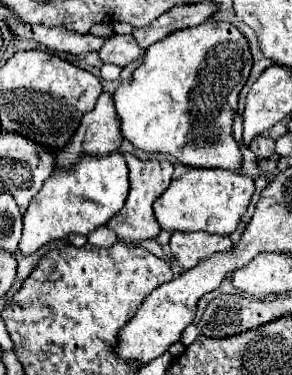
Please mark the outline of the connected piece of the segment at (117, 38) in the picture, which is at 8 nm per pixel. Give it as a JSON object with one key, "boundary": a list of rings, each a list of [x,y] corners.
{"boundary":[[[101,23],[94,25],[90,33],[95,36],[104,37],[106,40],[104,46],[100,48],[100,58],[104,62],[112,62],[120,68],[128,66],[134,62],[138,56],[142,56],[142,48],[138,46],[132,35],[120,35],[113,31],[112,24]]]}

